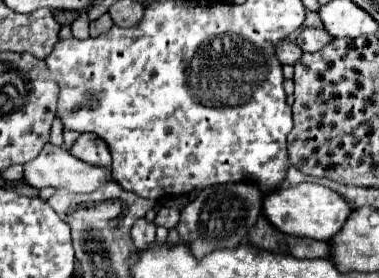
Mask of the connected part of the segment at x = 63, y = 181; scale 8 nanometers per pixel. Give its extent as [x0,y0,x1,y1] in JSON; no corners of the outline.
[25,143,111,193]

